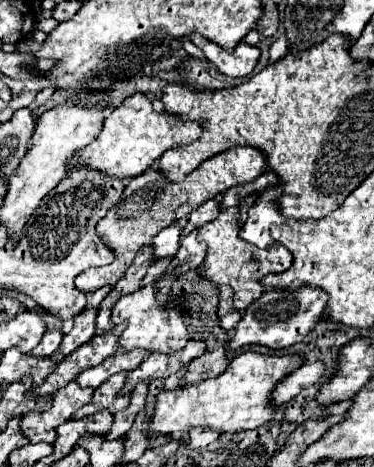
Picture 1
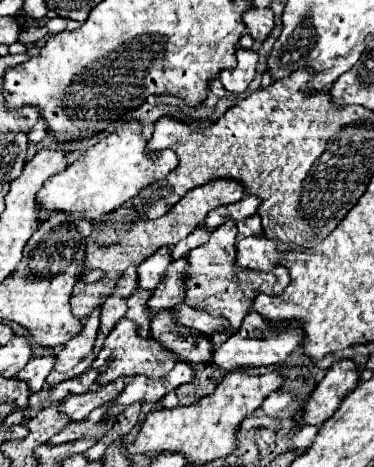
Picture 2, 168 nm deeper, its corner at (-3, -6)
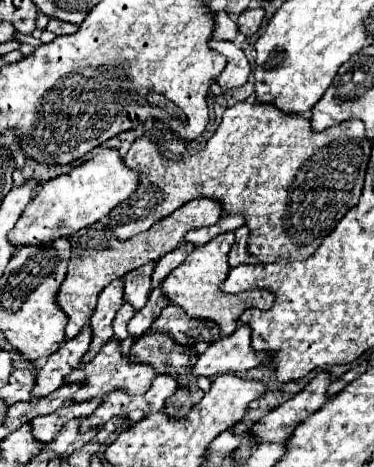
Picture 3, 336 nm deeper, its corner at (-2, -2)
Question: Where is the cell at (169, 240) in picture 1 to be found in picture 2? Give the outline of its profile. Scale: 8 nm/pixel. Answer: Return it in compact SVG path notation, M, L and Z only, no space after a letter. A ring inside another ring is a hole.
M160 247L160 251L156 251L156 255L148 257L136 271L138 271L138 287L140 289L148 289L154 291L156 285L162 281L166 267L172 263L170 257L170 249L168 247Z

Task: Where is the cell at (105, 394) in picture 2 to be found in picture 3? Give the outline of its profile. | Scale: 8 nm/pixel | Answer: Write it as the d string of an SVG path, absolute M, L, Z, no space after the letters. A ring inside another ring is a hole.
M89 399L87 403L67 403L61 405L57 411L49 413L49 415L41 415L33 419L33 435L35 439L49 443L57 437L57 433L61 431L61 427L75 417L89 417L99 405L103 403L103 399Z

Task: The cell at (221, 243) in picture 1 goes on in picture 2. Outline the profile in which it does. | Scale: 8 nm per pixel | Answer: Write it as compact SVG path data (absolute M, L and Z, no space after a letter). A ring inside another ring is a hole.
M228 219L224 225L220 225L218 229L214 229L210 233L210 239L192 249L186 257L188 261L188 269L184 273L184 283L186 283L186 299L184 303L188 307L200 309L200 311L210 311L212 315L224 317L230 321L232 329L236 331L242 323L242 319L246 317L246 313L250 311L250 305L254 301L254 297L258 293L268 293L268 295L280 295L288 283L288 271L284 267L274 267L270 273L262 273L262 271L252 271L252 275L248 277L248 273L234 273L236 267L236 247L234 247L234 239L236 239L236 221Z

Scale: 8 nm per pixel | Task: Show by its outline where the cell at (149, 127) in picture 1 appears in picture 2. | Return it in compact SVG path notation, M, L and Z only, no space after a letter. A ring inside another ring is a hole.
M138 121L124 123L124 127L118 133L112 133L104 141L96 143L92 149L82 153L72 165L68 165L62 173L48 179L40 189L36 201L40 207L40 223L48 219L46 213L56 211L76 215L76 219L96 221L102 213L110 213L122 207L152 181L164 179L168 171L176 169L178 159L170 149L160 153L146 151L146 139L142 139L140 129L142 123Z

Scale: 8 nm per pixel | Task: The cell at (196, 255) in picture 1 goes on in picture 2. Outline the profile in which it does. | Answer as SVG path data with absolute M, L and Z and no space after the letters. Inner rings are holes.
M186 259L172 261L172 265L164 271L162 283L152 291L152 297L148 299L148 311L154 317L162 309L172 309L178 303L184 301L184 271L186 271Z

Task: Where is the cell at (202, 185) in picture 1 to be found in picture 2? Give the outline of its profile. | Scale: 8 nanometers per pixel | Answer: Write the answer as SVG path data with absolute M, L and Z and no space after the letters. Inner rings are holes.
M216 179L216 181L210 181L210 183L202 185L202 187L196 187L196 189L188 191L188 195L184 195L160 219L138 221L138 215L132 211L132 207L116 209L116 211L96 219L94 221L94 231L86 239L86 271L100 269L102 279L94 281L94 283L84 283L84 281L76 283L76 287L72 291L72 297L70 297L72 313L78 319L86 319L96 307L100 307L112 295L112 291L114 291L118 279L122 277L122 273L126 271L126 267L140 265L144 259L148 259L160 247L176 245L184 237L188 237L204 221L204 217L212 209L216 209L220 205L238 203L242 199L242 195L244 195L244 189L242 189L240 183L234 183L232 179Z

